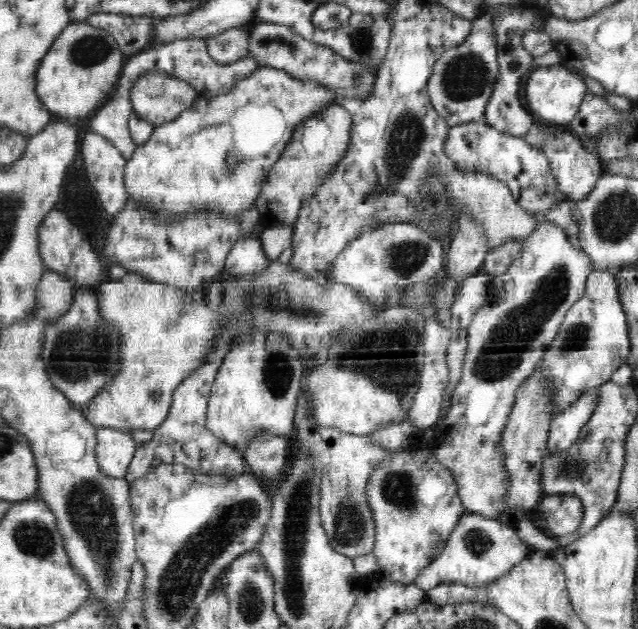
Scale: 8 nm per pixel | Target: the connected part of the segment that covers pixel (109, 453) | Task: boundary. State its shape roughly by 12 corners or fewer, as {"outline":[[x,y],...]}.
{"outline":[[98,428],[104,476],[124,478],[137,447],[130,432]]}

